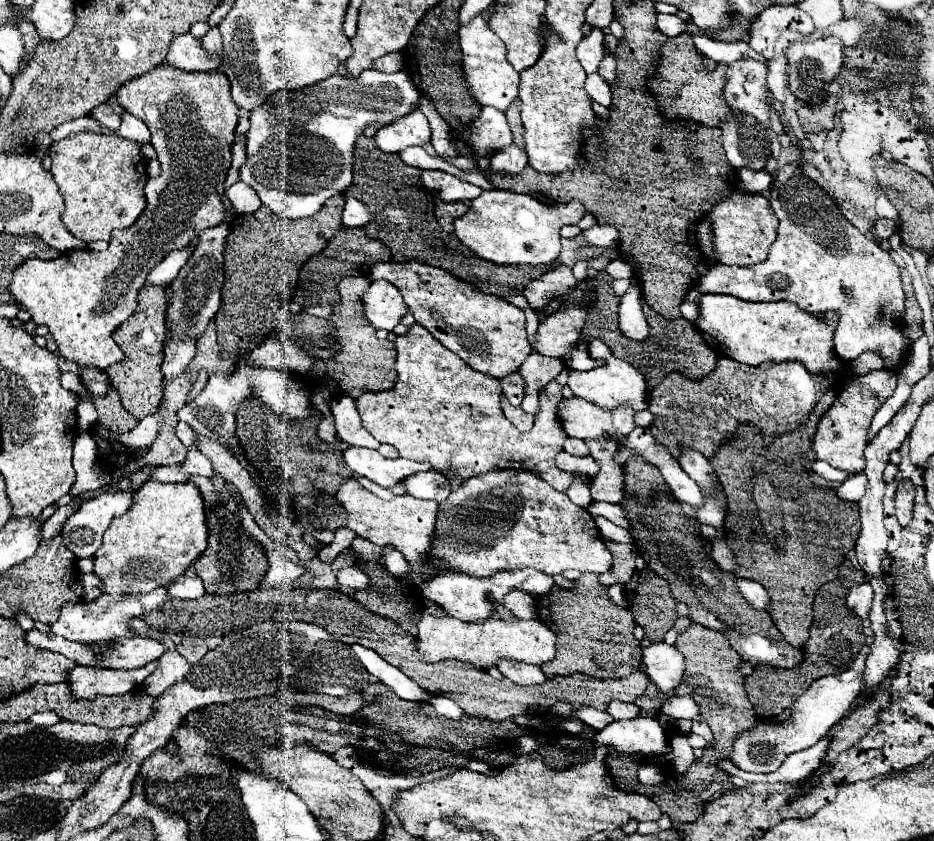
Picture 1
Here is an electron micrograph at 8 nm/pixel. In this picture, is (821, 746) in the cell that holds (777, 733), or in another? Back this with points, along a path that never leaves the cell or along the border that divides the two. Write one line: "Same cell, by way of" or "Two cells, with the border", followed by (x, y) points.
Two cells, with the border (729, 759), (734, 766), (746, 772), (775, 772), (788, 756), (804, 751), (806, 748), (811, 748), (818, 740), (823, 739), (829, 731), (833, 730)

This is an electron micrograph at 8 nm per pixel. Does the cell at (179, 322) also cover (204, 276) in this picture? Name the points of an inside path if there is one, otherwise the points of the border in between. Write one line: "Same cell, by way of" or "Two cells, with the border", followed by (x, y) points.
Same cell, by way of (190, 314)

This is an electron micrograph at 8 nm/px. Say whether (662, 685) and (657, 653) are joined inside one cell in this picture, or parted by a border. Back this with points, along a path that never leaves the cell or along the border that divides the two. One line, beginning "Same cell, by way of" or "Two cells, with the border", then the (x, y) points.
Same cell, by way of (669, 668)

